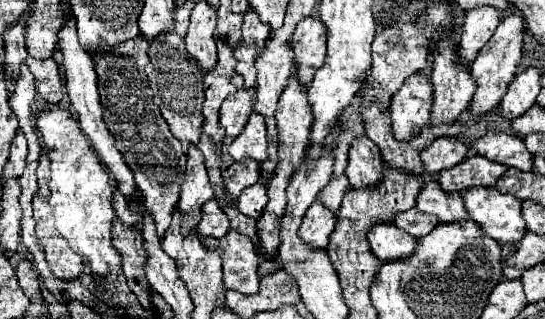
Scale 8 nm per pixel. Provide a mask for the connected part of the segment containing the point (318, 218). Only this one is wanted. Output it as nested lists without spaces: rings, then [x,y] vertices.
[[[313,202],[303,216],[299,226],[299,236],[309,248],[325,248],[329,244],[329,234],[333,232],[335,216],[325,210],[321,202]]]

